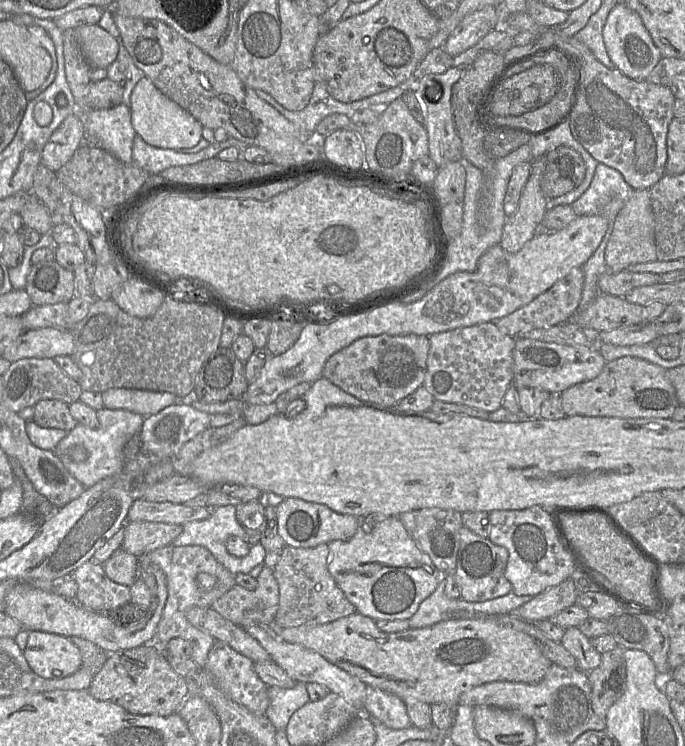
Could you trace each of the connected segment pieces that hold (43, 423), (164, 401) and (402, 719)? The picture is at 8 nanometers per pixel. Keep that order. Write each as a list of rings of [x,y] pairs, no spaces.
[[[42,399],[34,406],[33,421],[42,428],[71,431],[79,423],[70,413],[69,404],[57,399]]]
[[[111,388],[104,391],[102,397],[104,407],[108,409],[125,409],[144,417],[157,414],[179,400],[170,392],[133,388]]]
[[[367,687],[364,710],[366,716],[378,719],[391,729],[412,725],[405,703],[397,695],[379,688]]]

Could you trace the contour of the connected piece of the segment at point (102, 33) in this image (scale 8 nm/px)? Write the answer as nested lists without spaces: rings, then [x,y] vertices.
[[[98,24],[79,26],[74,33],[85,60],[92,68],[107,69],[117,58],[117,40]]]

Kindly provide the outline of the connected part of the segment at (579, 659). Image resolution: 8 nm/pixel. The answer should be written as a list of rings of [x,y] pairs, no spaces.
[[[578,627],[565,629],[561,644],[575,658],[579,670],[589,673],[600,665],[602,654],[592,646],[591,640]]]

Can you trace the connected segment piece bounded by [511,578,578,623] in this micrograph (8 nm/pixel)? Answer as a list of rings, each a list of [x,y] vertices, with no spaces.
[[[568,578],[532,597],[530,601],[511,613],[535,623],[549,619],[558,612],[572,606],[576,603],[577,596],[578,592],[574,581],[572,578]]]

